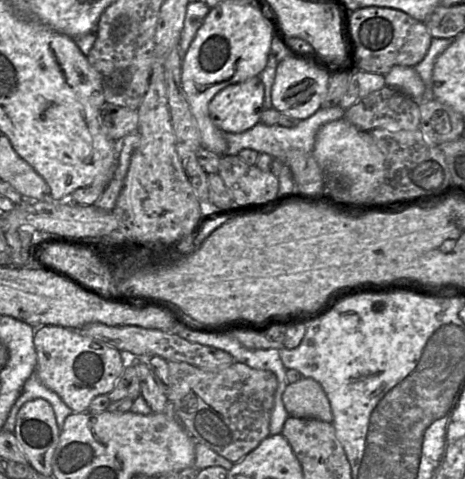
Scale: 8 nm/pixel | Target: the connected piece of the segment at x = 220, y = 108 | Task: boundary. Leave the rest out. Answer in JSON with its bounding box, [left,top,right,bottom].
[209,75,264,133]

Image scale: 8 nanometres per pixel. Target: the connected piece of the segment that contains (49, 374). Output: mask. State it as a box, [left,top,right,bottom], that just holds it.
[34,325,126,412]

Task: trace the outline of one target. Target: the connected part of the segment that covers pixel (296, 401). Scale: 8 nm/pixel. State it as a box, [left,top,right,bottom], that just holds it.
[282,376,332,422]

